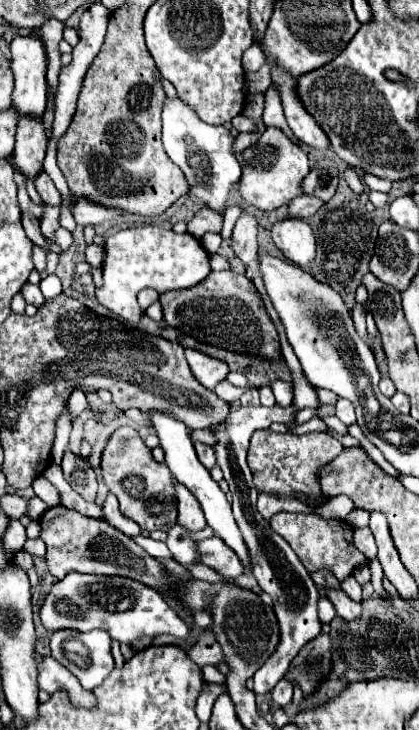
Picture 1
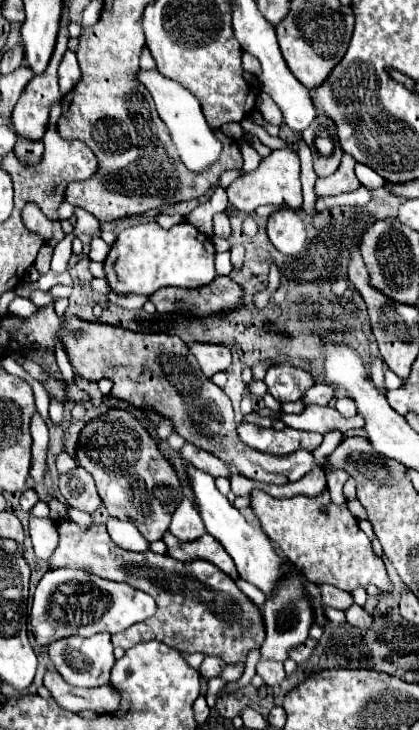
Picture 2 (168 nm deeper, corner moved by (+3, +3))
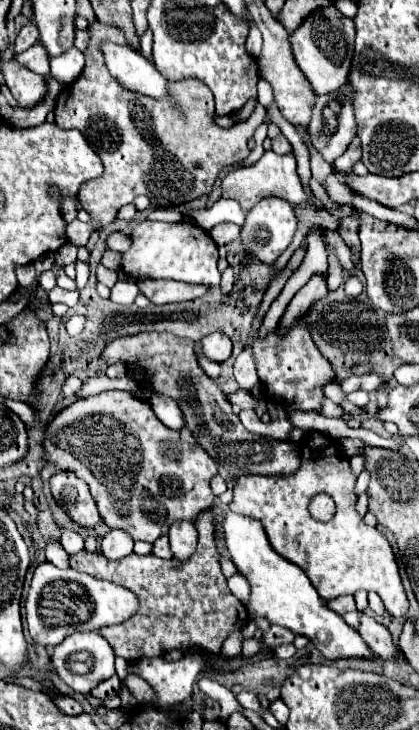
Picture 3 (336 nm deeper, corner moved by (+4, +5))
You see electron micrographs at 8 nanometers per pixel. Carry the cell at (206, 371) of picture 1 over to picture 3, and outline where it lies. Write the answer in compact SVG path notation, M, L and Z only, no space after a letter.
M214 332L214 334L200 340L200 354L206 356L208 360L212 360L212 362L222 364L232 354L232 342L230 342L230 338L226 334Z

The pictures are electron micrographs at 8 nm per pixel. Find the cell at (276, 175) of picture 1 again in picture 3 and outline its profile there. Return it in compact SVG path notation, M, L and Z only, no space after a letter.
M272 150L264 152L264 156L250 168L236 168L232 172L228 172L222 180L222 198L232 198L232 200L238 200L240 206L248 212L252 206L256 206L260 200L264 198L270 198L270 196L276 196L276 198L282 198L286 202L290 202L292 206L296 204L302 204L304 200L307 200L307 195L302 190L302 184L300 184L300 178L296 174L296 156L294 154L276 154Z

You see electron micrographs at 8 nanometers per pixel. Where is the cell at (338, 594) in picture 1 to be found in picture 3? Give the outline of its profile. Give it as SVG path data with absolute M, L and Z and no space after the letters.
M360 612L360 626L356 628L356 632L362 636L362 640L370 646L370 650L382 658L390 658L396 656L396 646L392 644L392 636L388 632L388 628L380 622L376 622L374 618L366 616L364 612Z

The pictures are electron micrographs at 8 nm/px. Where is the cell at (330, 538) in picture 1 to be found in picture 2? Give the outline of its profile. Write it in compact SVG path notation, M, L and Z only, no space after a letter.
M253 490L251 492L251 508L265 534L277 544L277 548L285 554L285 558L301 568L303 576L313 584L331 584L345 592L353 592L355 588L367 588L367 584L375 584L383 594L391 594L393 586L387 576L383 558L379 558L371 550L371 540L365 532L359 530L357 518L349 512L349 508L333 506L329 502L329 490L321 492L321 496L293 496L293 498L273 498L267 492Z

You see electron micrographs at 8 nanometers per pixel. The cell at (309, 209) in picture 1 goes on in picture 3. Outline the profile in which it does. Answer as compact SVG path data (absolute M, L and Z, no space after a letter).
M354 138L350 142L348 150L334 162L334 172L338 172L338 174L350 174L352 168L354 168L354 164L360 160L360 156L362 156L362 152L360 152L360 140Z

